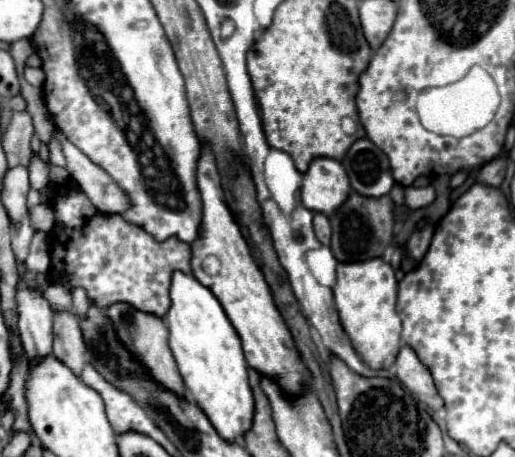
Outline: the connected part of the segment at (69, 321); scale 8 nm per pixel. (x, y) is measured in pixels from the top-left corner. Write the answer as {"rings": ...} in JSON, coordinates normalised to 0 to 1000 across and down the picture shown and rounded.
{"rings":[[[138,681],[111,685],[103,689],[103,729],[103,777],[153,825],[165,799],[165,746],[153,702]]]}

